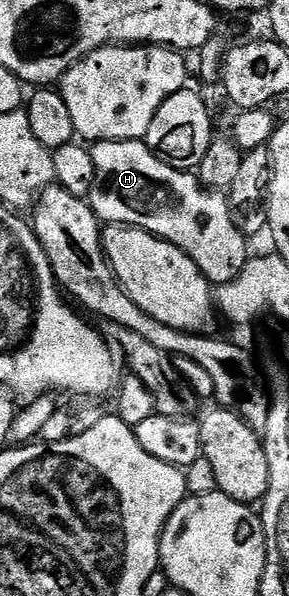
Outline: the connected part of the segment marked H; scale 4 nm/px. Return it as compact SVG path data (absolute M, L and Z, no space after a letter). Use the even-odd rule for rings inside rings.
M101 140L91 145L90 151L94 160L94 186L90 203L92 210L96 214L96 219L108 226L127 226L130 228L143 228L145 232L149 232L151 236L158 236L162 240L169 240L175 248L181 248L188 257L195 262L198 270L202 270L204 277L213 285L219 286L230 282L234 278L238 278L238 274L242 270L242 266L250 259L250 251L248 252L249 241L234 226L234 222L230 218L230 206L228 205L227 195L223 191L215 188L205 188L200 182L199 175L193 174L191 171L183 168L175 168L166 162L162 162L148 149L144 140Z

